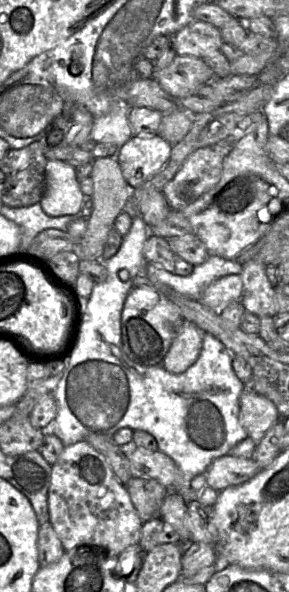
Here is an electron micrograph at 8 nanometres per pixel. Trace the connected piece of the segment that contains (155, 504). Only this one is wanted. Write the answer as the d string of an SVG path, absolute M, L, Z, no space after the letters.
M132 477L124 486L143 523L154 517L170 492L157 480L146 477Z

